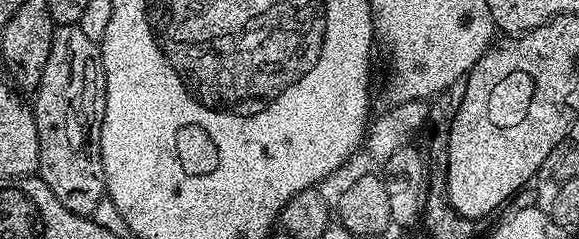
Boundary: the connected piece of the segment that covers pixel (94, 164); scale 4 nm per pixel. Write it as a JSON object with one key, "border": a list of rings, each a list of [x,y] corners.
{"border":[[[56,25],[43,75],[34,91],[33,113],[39,141],[38,177],[80,216],[94,215],[107,185],[101,160],[101,124],[105,116],[107,77],[100,43],[89,40],[76,25]]]}

